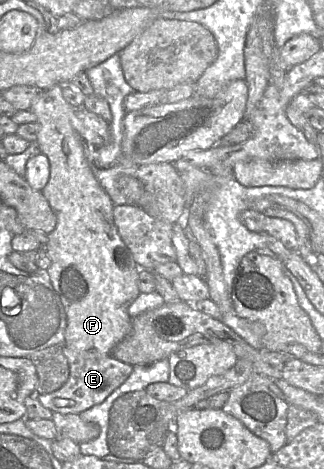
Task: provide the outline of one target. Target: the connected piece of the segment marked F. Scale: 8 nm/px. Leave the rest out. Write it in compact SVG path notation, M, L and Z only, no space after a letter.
M60 84L42 90L30 107L37 117L39 132L36 143L49 161L49 179L41 190L56 215L55 229L47 235L43 247L50 259L46 272L60 295L67 316L64 345L79 352L85 358L101 358L112 355L113 348L130 332L132 318L128 308L140 294L138 275L140 267L122 240L113 219L114 204L102 188L86 157L85 141L73 128L74 107L65 101Z

